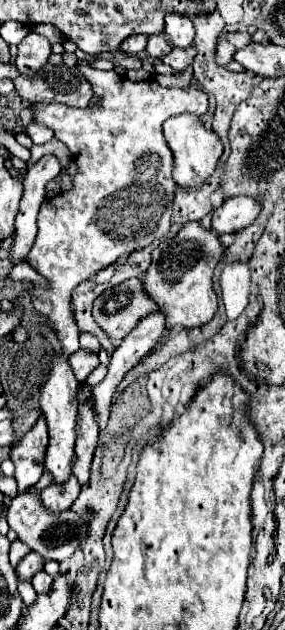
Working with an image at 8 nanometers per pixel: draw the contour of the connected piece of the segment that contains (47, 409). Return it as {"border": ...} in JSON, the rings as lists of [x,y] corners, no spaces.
{"border":[[[79,64],[81,74],[89,80],[95,102],[85,108],[71,108],[63,104],[45,104],[37,102],[31,104],[29,110],[33,112],[33,122],[45,124],[53,130],[55,138],[61,140],[75,164],[77,174],[73,176],[73,188],[65,194],[57,194],[53,198],[47,198],[41,204],[41,212],[37,218],[39,232],[35,238],[35,244],[31,252],[27,254],[27,264],[41,274],[47,280],[47,286],[39,286],[31,280],[21,280],[23,286],[27,286],[31,294],[31,302],[35,310],[49,318],[55,336],[61,344],[61,354],[53,354],[51,360],[51,372],[49,380],[45,382],[41,390],[41,412],[47,418],[49,426],[49,446],[45,452],[45,468],[53,474],[53,482],[63,484],[67,482],[71,474],[71,460],[73,460],[73,448],[75,448],[75,418],[77,418],[77,386],[79,380],[75,378],[69,356],[79,350],[79,328],[71,312],[71,290],[93,278],[99,270],[115,264],[117,260],[129,256],[131,252],[137,252],[145,248],[145,242],[151,238],[163,238],[171,228],[171,204],[177,190],[177,184],[173,184],[173,156],[167,153],[167,144],[163,135],[162,125],[169,116],[191,112],[191,114],[205,114],[207,112],[207,94],[199,90],[195,84],[189,84],[187,88],[163,88],[157,80],[145,80],[145,82],[131,82],[129,78],[117,74],[115,70],[97,70],[89,64]]]}

